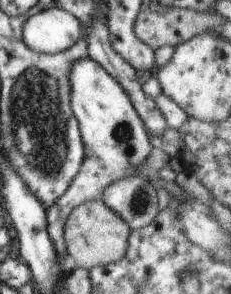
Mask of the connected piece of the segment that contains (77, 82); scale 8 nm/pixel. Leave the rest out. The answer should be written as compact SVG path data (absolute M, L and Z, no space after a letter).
M89 56L75 61L71 65L69 85L71 85L70 105L78 121L85 159L69 189L49 209L46 209L49 237L56 254L63 261L68 259L67 264L71 264L71 259L65 247L64 225L66 219L73 213L73 209L77 209L87 201L101 200L105 189L113 182L137 175L141 177L139 167L151 155L154 145L154 140L149 137L142 119L129 101L129 94L97 61L93 61Z

